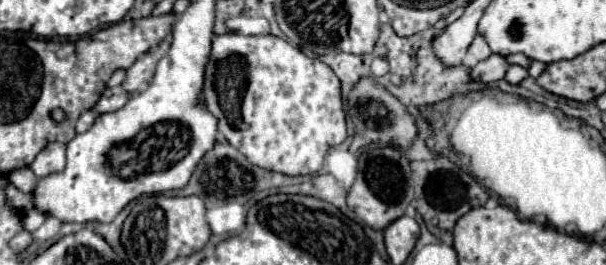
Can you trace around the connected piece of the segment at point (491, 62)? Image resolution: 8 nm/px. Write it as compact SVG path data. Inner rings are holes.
M491 55L485 61L479 61L473 69L471 69L471 77L475 81L483 81L483 83L493 83L505 77L507 69L511 67L511 63L503 57L503 55Z

